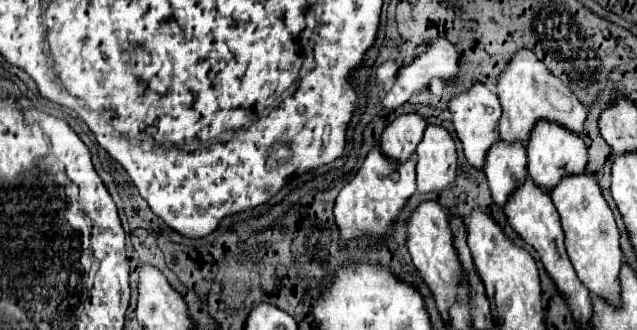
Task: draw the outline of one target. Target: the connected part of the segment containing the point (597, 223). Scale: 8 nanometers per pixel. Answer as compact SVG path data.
M589 174L575 178L565 178L551 192L551 200L561 216L561 226L565 232L565 246L569 260L579 276L579 280L589 288L591 294L603 298L613 308L621 306L619 290L619 270L621 270L621 248L619 248L619 230L613 218L611 208L607 206L597 182Z

